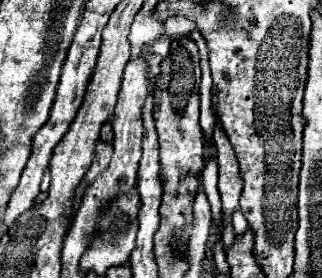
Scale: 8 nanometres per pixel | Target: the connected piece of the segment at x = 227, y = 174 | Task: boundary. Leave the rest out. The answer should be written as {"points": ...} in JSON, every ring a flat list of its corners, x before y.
{"points":[[214,126,214,142,216,142,216,150,218,150,218,192,222,198,222,212,224,214,224,232,222,233,222,242,224,249,229,248,234,239,235,234,232,225,232,212,234,208,238,208,238,198,240,198,240,176,238,176,238,162,234,156,234,150,226,138,226,134]]}

